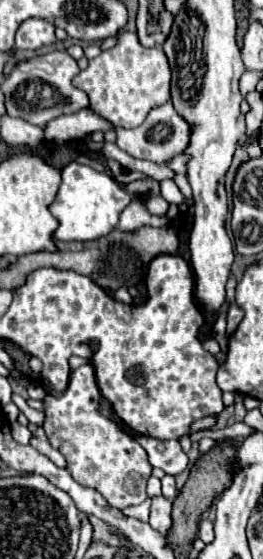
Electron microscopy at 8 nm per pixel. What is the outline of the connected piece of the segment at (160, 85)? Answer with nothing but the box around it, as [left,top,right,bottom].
[73,31,171,129]

